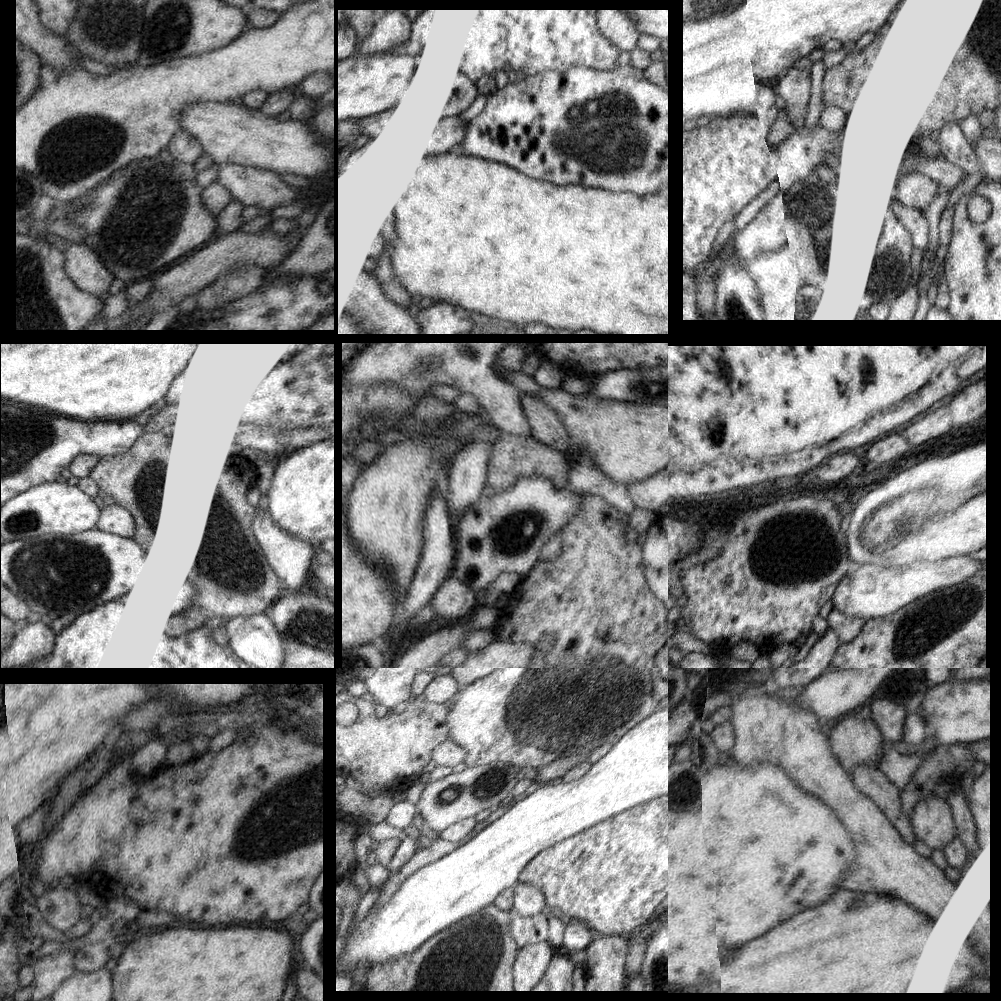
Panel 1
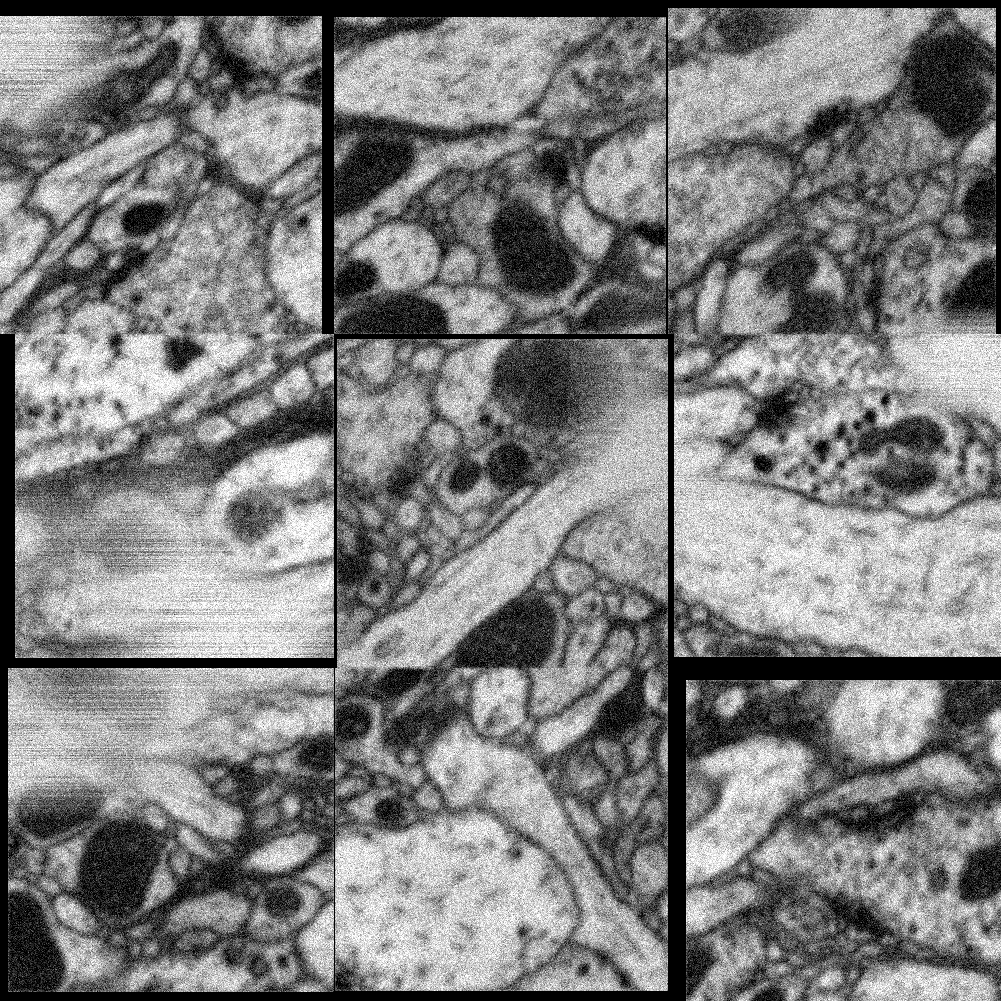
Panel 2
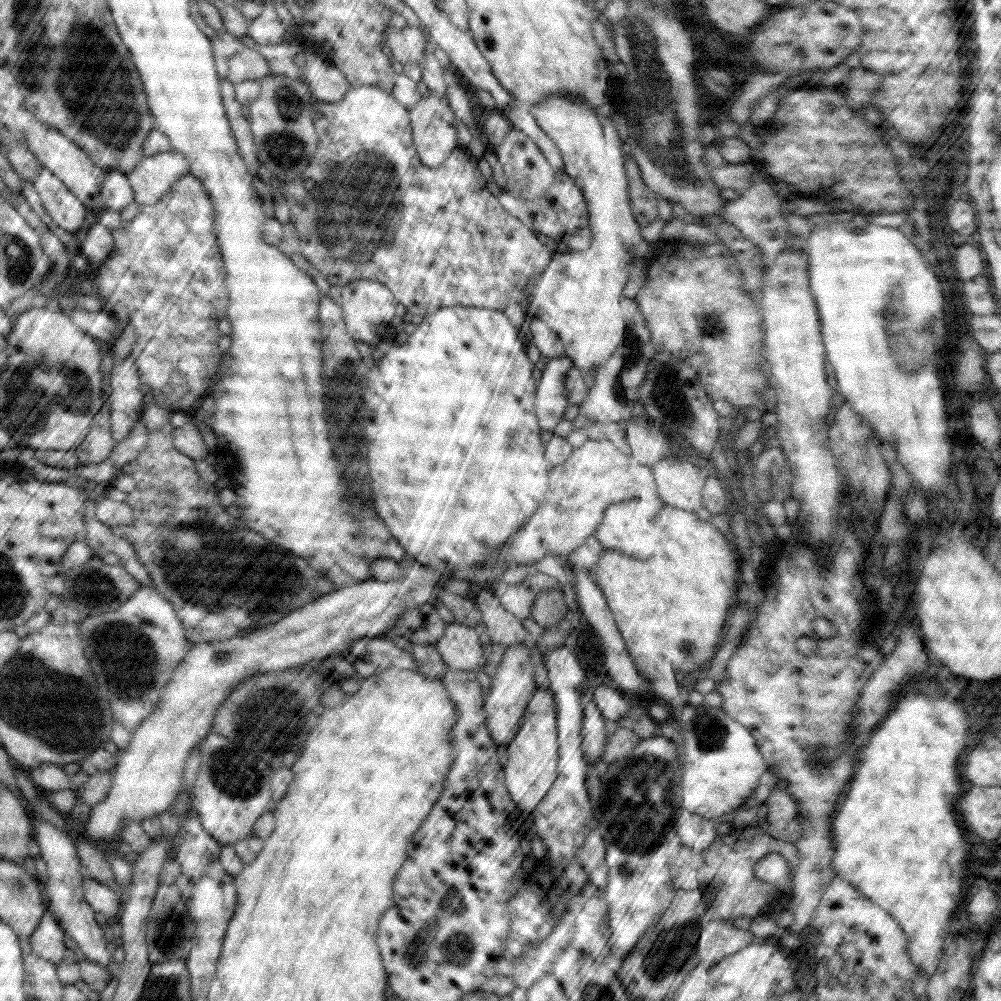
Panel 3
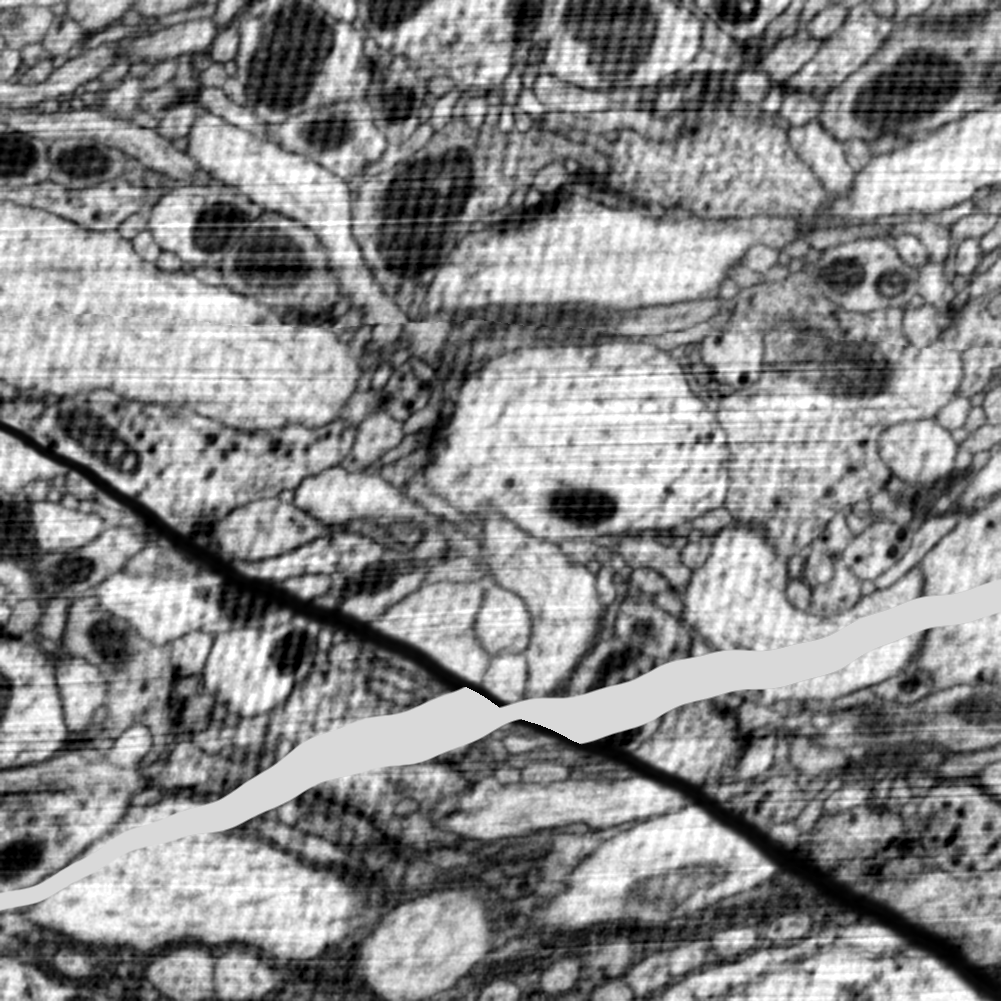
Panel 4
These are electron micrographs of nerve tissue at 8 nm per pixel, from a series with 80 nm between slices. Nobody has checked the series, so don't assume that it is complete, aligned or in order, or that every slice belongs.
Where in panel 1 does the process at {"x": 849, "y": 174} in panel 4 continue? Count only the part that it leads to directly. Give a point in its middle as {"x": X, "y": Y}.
{"x": 528, "y": 901}

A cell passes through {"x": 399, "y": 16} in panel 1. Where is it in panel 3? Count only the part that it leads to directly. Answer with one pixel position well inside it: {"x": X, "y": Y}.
{"x": 594, "y": 736}

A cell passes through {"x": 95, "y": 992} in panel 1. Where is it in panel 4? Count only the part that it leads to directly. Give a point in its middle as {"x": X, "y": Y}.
{"x": 505, "y": 681}

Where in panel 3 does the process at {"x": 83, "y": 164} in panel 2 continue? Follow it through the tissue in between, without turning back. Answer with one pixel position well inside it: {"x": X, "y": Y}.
{"x": 586, "y": 301}

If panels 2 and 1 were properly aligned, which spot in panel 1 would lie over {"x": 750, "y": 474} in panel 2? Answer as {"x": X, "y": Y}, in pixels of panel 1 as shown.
{"x": 471, "y": 155}

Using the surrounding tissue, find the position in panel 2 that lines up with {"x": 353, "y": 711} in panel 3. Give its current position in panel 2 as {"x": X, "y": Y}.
{"x": 724, "y": 598}

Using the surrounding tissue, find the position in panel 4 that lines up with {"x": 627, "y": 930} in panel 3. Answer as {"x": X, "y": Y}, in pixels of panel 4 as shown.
{"x": 138, "y": 599}

